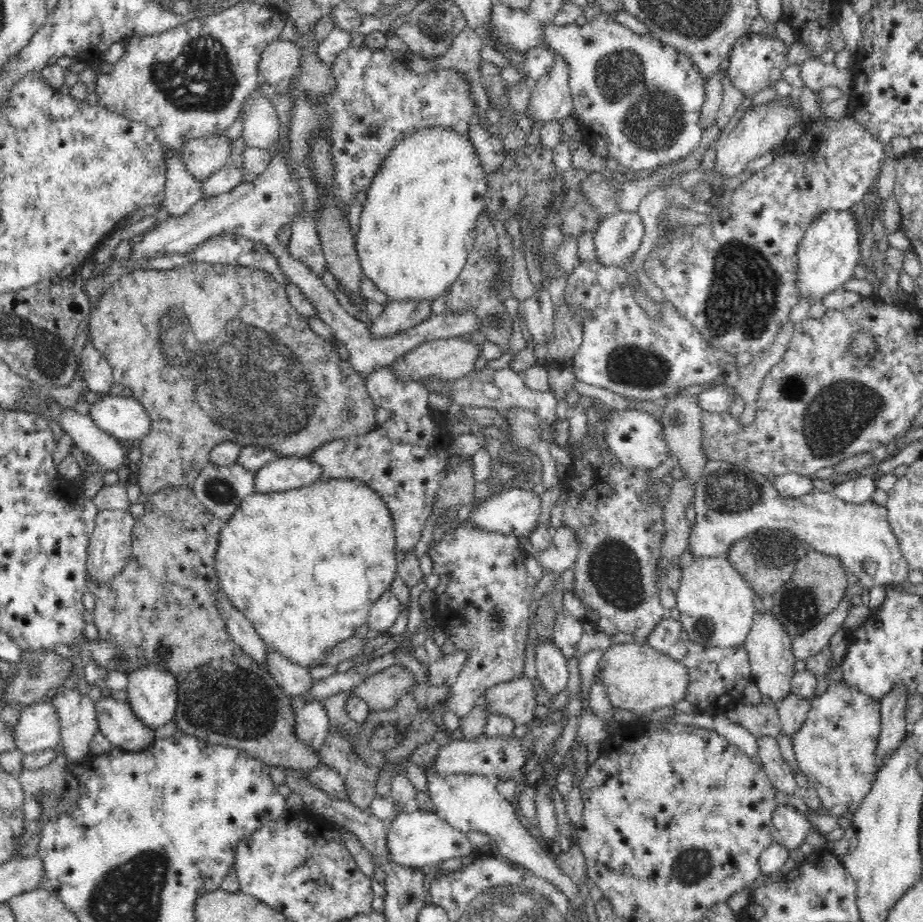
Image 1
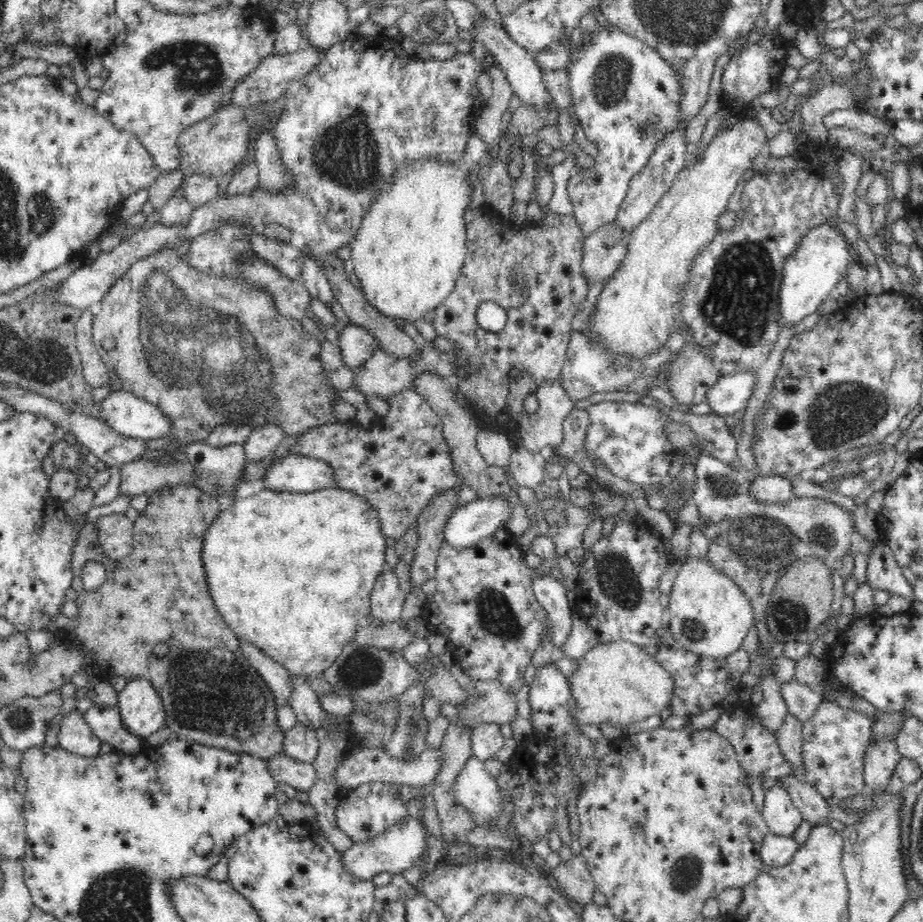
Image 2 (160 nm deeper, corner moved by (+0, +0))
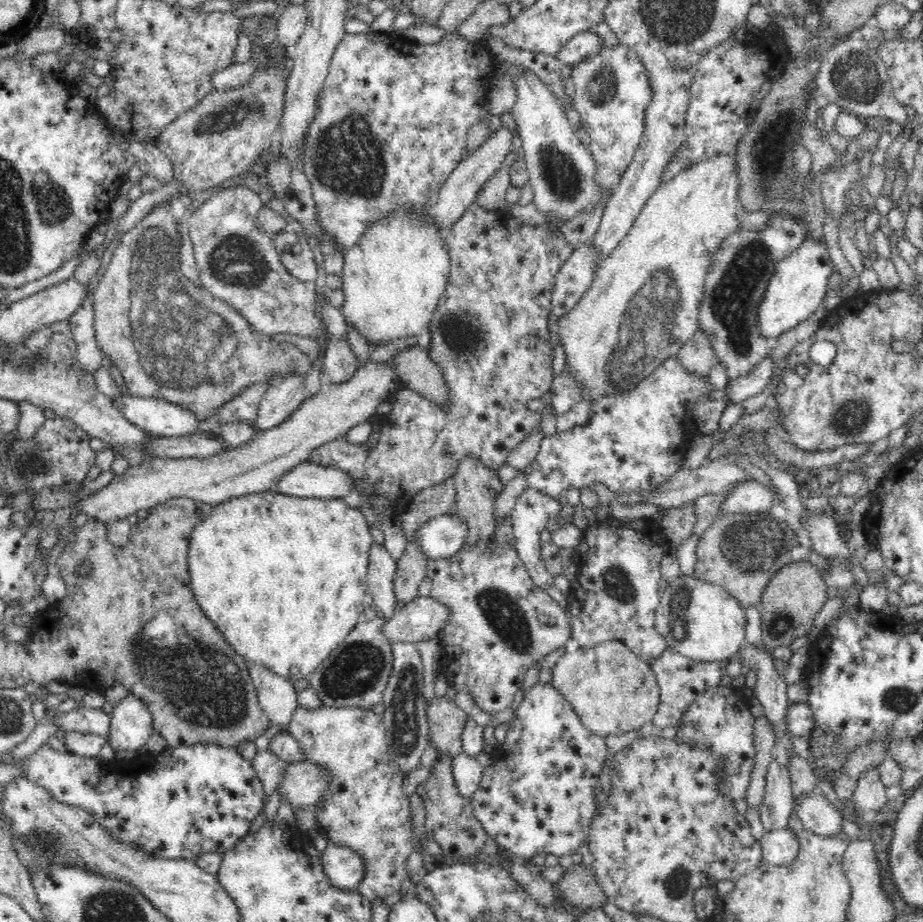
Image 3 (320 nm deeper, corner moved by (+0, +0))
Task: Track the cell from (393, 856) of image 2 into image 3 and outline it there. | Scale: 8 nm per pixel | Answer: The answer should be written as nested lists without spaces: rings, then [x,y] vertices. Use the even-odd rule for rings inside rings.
[[[330,844],[321,854],[325,876],[340,890],[355,890],[365,876],[365,862],[351,848]]]

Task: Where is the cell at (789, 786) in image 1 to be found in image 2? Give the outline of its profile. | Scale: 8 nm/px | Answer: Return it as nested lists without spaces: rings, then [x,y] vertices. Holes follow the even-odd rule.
[[[780,778],[778,779],[786,791],[791,796],[792,802],[798,807],[803,816],[812,827],[823,825],[829,820],[830,806],[824,800],[824,797],[804,779],[797,778]]]

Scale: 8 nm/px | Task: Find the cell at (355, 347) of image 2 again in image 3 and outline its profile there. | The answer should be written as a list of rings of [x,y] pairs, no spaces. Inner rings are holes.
[[[332,340],[323,347],[321,370],[328,383],[342,384],[348,382],[358,370],[356,357],[348,340]]]

